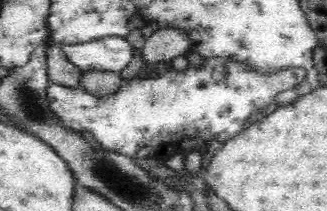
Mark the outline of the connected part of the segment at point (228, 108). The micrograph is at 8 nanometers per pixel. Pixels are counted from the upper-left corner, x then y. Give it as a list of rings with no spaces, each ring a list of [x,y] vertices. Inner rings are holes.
[[[205,58],[205,64],[201,68],[189,66],[185,72],[182,72],[167,66],[155,70],[153,78],[151,74],[139,74],[129,81],[123,79],[113,94],[104,97],[89,93],[85,87],[69,87],[61,83],[50,83],[47,97],[51,111],[61,119],[61,123],[72,128],[80,136],[83,136],[83,132],[87,130],[105,150],[115,151],[132,159],[154,157],[161,162],[175,154],[186,156],[191,152],[198,152],[205,160],[211,160],[231,138],[250,128],[247,118],[253,112],[257,110],[265,112],[265,108],[271,106],[271,102],[279,92],[295,88],[301,80],[303,80],[301,69],[262,74],[231,58]],[[221,66],[225,66],[227,70],[225,70],[225,78],[217,82],[213,78],[213,72],[215,68]]]

